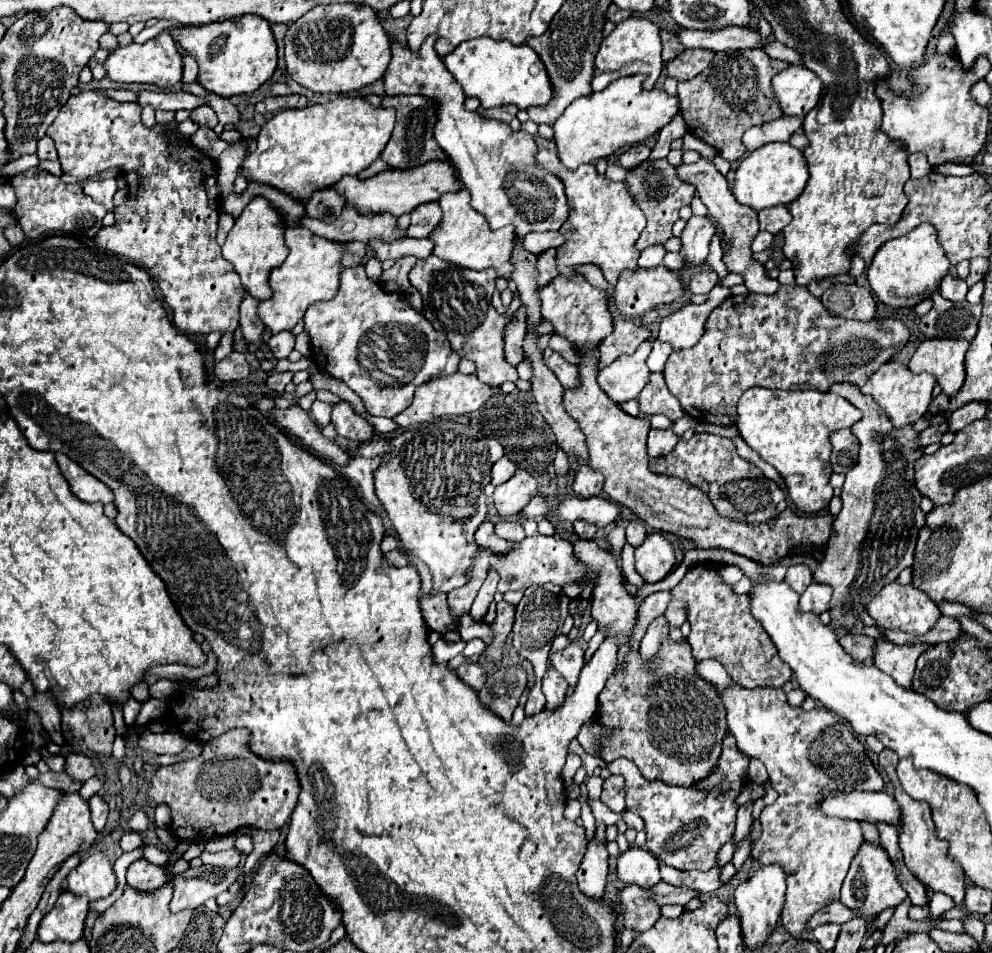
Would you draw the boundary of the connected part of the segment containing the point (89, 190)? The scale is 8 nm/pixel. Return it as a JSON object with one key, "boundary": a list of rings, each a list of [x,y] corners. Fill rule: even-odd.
{"boundary":[[[108,178],[108,180],[94,180],[94,182],[86,182],[84,184],[84,192],[94,198],[96,202],[100,202],[108,212],[114,210],[112,198],[116,194],[116,180]]]}

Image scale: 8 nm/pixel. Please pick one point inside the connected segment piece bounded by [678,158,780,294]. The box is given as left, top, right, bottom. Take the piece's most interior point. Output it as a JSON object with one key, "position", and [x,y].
{"position":[740,225]}

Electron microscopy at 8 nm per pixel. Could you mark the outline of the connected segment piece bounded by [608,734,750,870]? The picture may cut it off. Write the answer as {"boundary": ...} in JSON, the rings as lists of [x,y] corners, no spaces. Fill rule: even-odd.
{"boundary":[[[726,734],[722,742],[722,754],[712,766],[710,774],[722,774],[722,782],[714,786],[710,792],[696,786],[668,786],[664,782],[648,782],[636,764],[618,758],[618,762],[608,764],[612,774],[620,774],[624,778],[626,790],[626,810],[638,814],[644,820],[644,830],[648,834],[646,848],[662,858],[668,866],[676,870],[710,870],[716,864],[716,854],[734,836],[736,828],[736,798],[742,788],[750,782],[748,778],[748,756],[736,750],[736,740],[732,734]]]}

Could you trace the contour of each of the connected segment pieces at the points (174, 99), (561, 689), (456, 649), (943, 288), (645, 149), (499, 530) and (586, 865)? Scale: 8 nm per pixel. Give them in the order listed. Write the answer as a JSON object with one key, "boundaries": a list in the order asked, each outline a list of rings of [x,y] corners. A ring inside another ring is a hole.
{"boundaries":[[[[142,90],[138,92],[138,100],[136,104],[140,104],[142,108],[144,106],[152,106],[154,110],[194,110],[198,106],[204,104],[204,100],[200,96],[194,96],[194,94],[188,94],[184,90],[180,92],[148,92],[148,90]]],[[[552,670],[542,680],[542,692],[546,696],[546,710],[558,710],[558,706],[562,706],[566,698],[566,690],[568,690],[568,684],[564,682],[564,678],[560,678],[556,670]]],[[[438,640],[434,646],[432,646],[432,658],[436,664],[446,664],[450,658],[454,658],[456,654],[460,654],[464,650],[466,642],[454,642],[454,644],[446,644],[444,640]]],[[[950,274],[944,276],[942,284],[940,284],[940,294],[946,298],[946,300],[952,300],[952,302],[962,302],[966,298],[966,292],[968,292],[968,286],[964,280],[960,278],[952,278]]],[[[636,144],[636,146],[630,146],[626,152],[620,154],[620,166],[622,168],[634,168],[638,166],[642,160],[646,160],[650,156],[650,146],[648,144]]],[[[500,520],[496,526],[494,526],[496,534],[508,542],[522,542],[524,540],[524,530],[520,526],[520,522],[516,520]]],[[[594,840],[588,844],[584,860],[576,872],[578,888],[588,898],[602,898],[608,876],[608,852],[604,844],[596,844]]]]}

